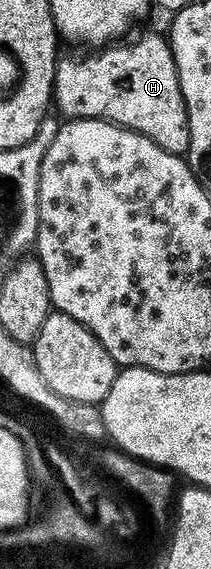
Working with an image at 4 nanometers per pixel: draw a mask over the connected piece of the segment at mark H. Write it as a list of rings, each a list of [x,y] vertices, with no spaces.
[[[143,32],[136,40],[123,43],[115,42],[87,54],[91,56],[67,56],[64,60],[62,57],[56,63],[53,104],[59,107],[58,115],[73,120],[107,120],[110,124],[120,124],[149,138],[161,146],[161,150],[183,156],[189,146],[189,118],[168,37]]]

